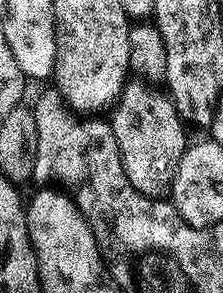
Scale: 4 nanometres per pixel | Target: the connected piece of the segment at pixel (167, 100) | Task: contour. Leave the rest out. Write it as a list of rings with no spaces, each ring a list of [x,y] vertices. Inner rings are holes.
[[[143,80],[128,81],[124,85],[117,105],[110,111],[109,125],[119,142],[119,153],[123,155],[123,167],[129,180],[143,194],[154,195],[171,182],[179,161],[189,145],[183,131],[184,119],[179,107],[166,93]]]

